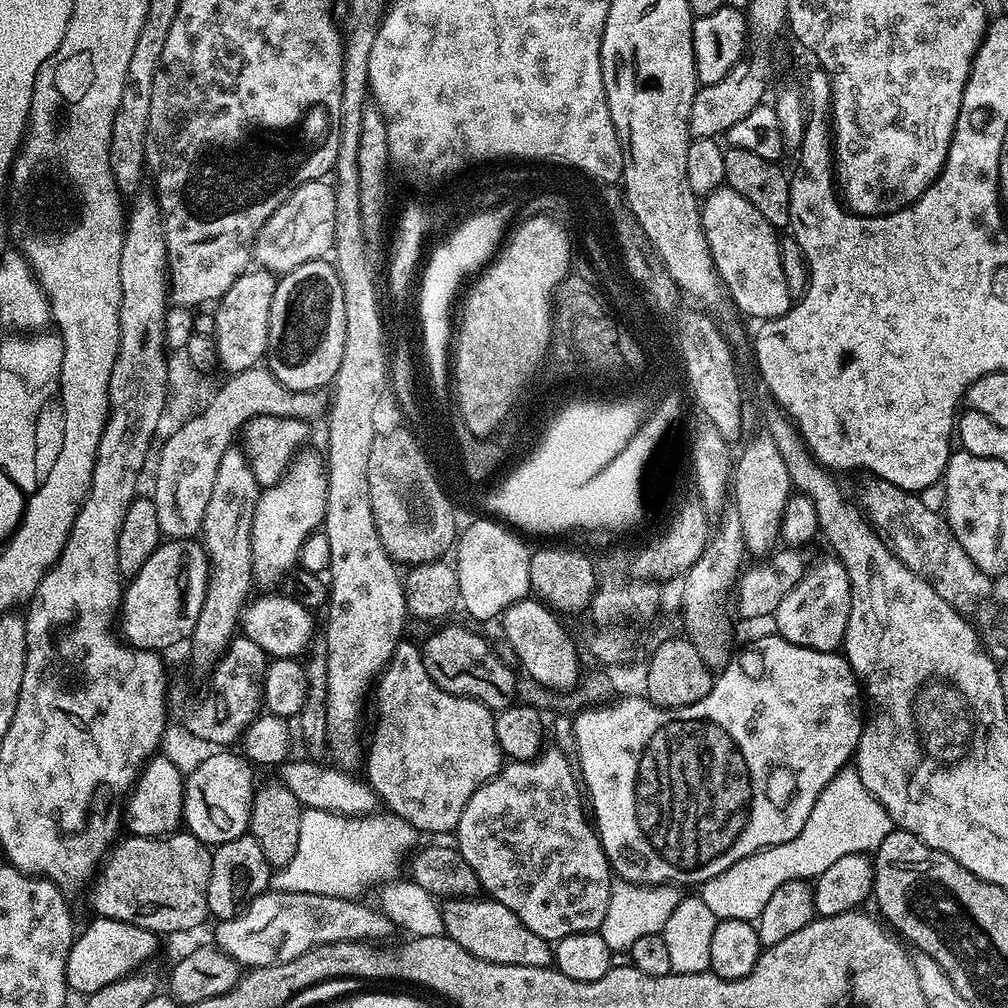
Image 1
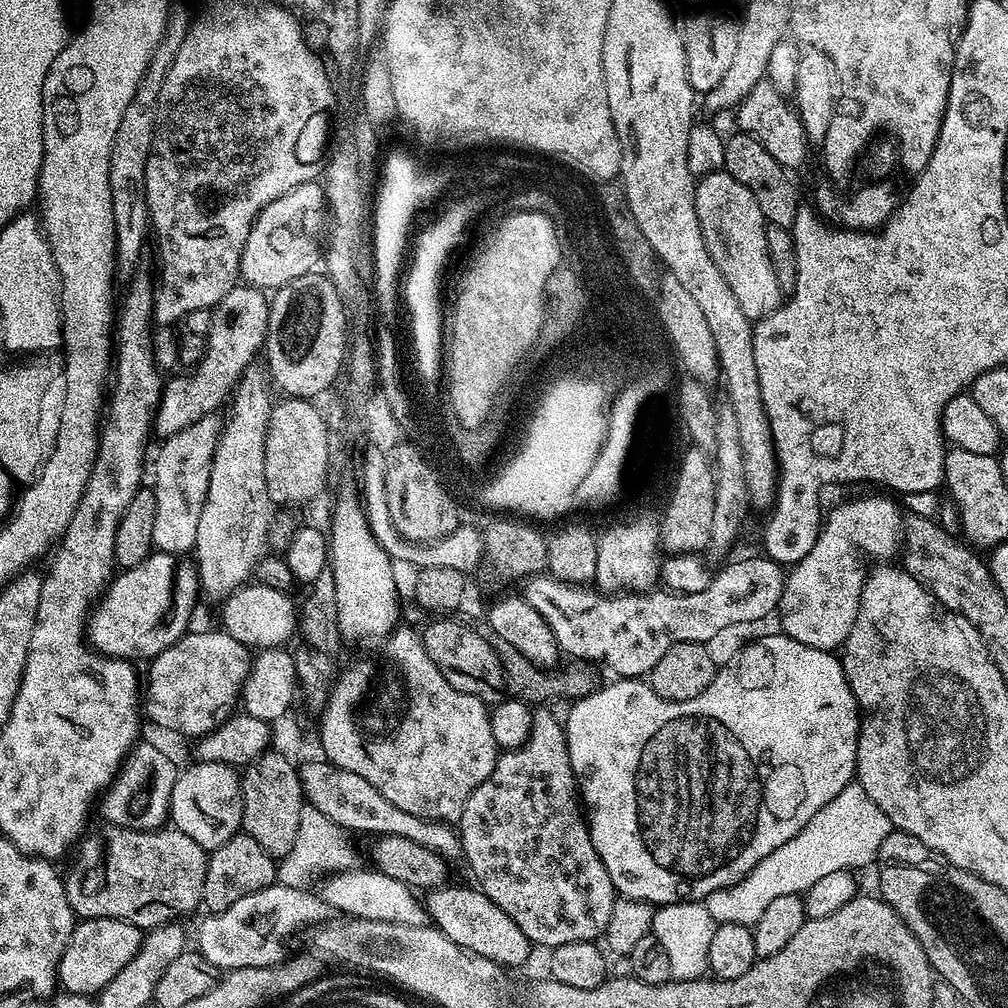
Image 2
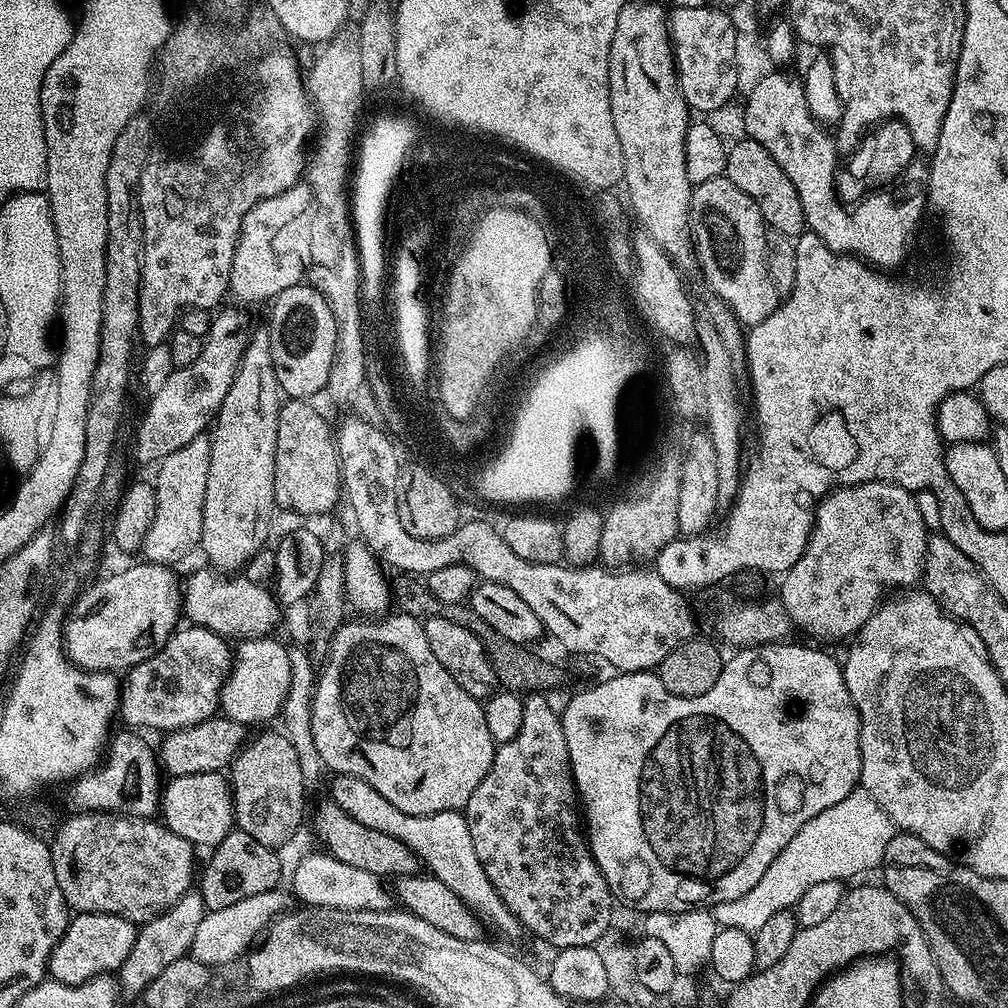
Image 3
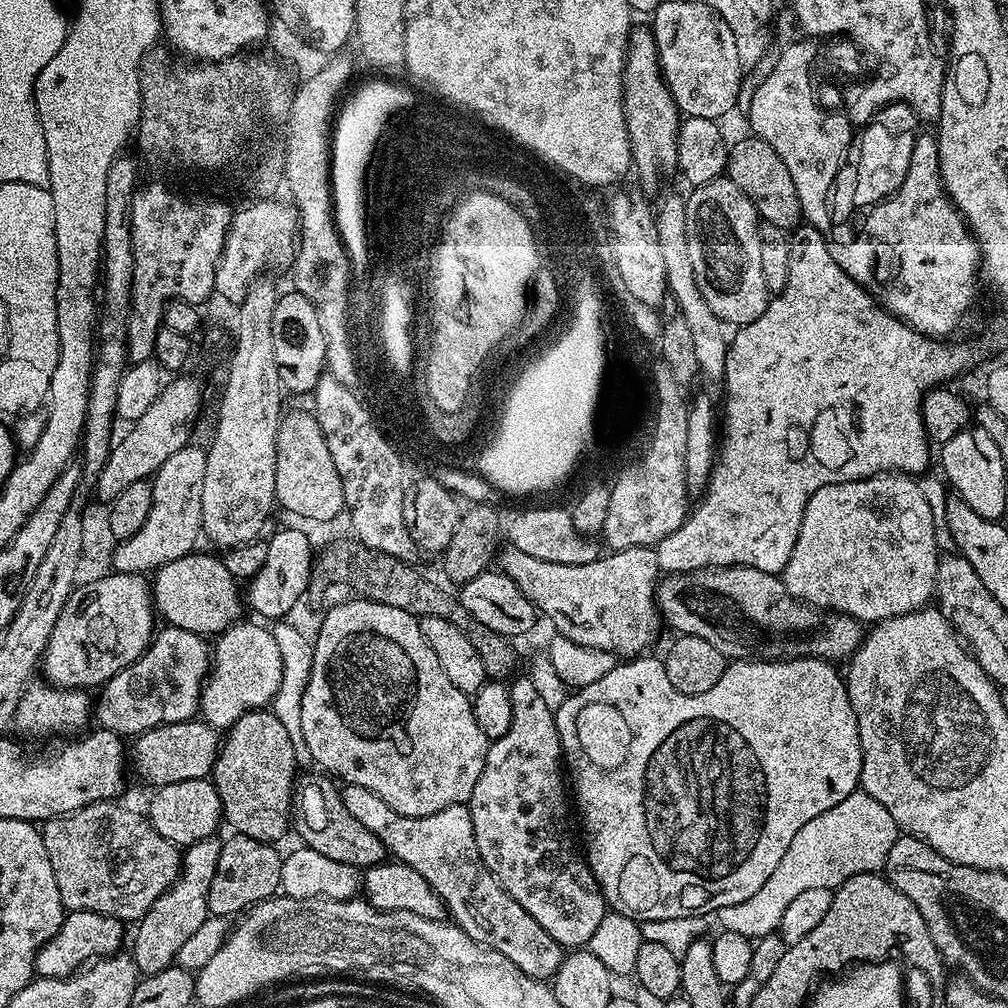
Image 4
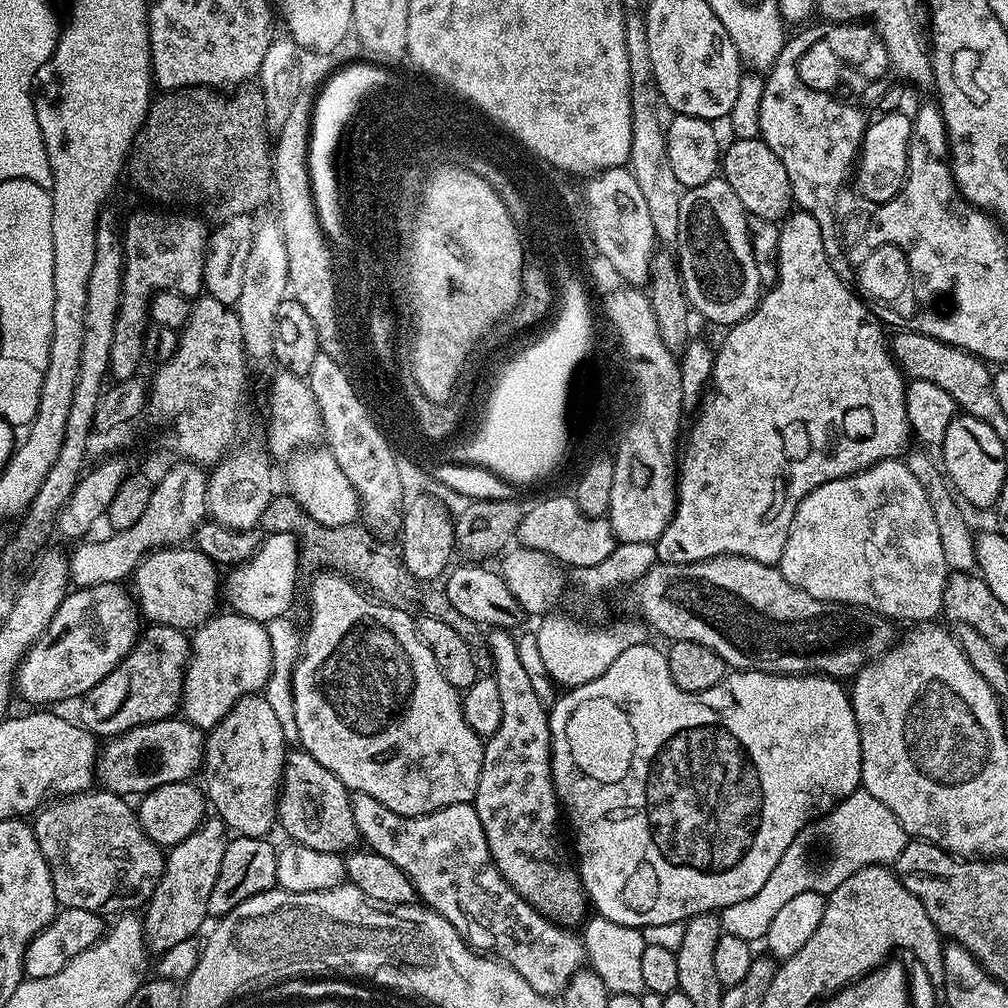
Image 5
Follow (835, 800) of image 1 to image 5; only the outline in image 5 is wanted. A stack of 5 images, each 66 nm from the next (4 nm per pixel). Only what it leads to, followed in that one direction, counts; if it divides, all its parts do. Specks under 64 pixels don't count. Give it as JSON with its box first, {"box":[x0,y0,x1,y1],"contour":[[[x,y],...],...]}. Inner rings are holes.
{"box":[720,790,910,942],"contour":[[[863,790],[851,792],[842,803],[837,804],[831,812],[827,813],[815,825],[816,832],[828,843],[828,861],[821,868],[812,868],[808,861],[808,852],[804,849],[803,839],[790,842],[786,854],[774,866],[770,878],[766,878],[766,886],[758,890],[758,894],[746,898],[746,902],[734,902],[734,906],[726,906],[720,909],[720,927],[723,935],[737,936],[749,942],[763,941],[770,930],[770,922],[790,898],[803,892],[833,892],[850,874],[854,874],[859,868],[865,868],[871,864],[882,864],[885,866],[895,865],[898,854],[910,842],[910,837],[904,827],[874,798],[874,794]]]}

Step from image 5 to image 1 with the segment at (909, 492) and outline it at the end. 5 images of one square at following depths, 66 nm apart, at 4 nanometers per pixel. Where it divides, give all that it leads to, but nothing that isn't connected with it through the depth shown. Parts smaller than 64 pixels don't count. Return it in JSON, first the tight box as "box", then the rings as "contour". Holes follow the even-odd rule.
{"box":[775,558,851,652],"contour":[[[829,558],[821,564],[813,563],[798,586],[794,586],[794,590],[790,590],[790,594],[778,602],[778,610],[775,612],[778,635],[786,638],[786,642],[794,642],[810,650],[835,652],[844,642],[851,601],[850,578],[839,560]]]}

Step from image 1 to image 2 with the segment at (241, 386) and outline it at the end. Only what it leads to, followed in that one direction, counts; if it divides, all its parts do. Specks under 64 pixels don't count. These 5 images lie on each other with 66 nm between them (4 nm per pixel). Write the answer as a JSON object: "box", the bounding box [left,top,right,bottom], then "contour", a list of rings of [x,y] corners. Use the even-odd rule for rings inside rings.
{"box":[152,415,222,554],"contour":[[[219,415],[203,416],[198,422],[186,426],[178,434],[167,437],[156,456],[156,517],[154,518],[154,534],[152,547],[157,552],[171,552],[173,554],[188,554],[195,549],[198,538],[198,517],[202,515],[202,506],[206,502],[206,490],[210,486],[210,466],[216,443],[220,437],[222,420]]]}

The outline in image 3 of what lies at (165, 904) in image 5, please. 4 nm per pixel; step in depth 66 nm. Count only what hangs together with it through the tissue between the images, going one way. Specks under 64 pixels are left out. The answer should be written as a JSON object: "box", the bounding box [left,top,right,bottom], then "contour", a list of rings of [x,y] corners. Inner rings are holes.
{"box":[118,890,205,997],"contour":[[[193,890],[178,898],[178,902],[174,902],[174,906],[162,914],[139,925],[134,938],[134,950],[130,950],[130,958],[122,962],[118,973],[118,987],[125,997],[139,997],[166,966],[191,953],[194,934],[205,911],[204,899],[200,897],[199,891]]]}

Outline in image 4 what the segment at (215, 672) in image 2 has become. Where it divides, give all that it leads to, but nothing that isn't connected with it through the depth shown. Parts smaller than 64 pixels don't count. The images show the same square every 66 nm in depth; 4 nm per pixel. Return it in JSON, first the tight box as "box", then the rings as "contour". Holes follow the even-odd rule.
{"box":[94,627,212,738],"contour":[[[161,627],[153,635],[147,650],[130,667],[123,668],[117,676],[110,678],[107,684],[99,689],[100,701],[97,699],[94,704],[95,719],[100,719],[99,727],[117,732],[122,738],[135,738],[150,728],[193,719],[199,713],[200,695],[204,692],[204,681],[207,680],[211,667],[212,652],[205,637],[190,630]]]}

